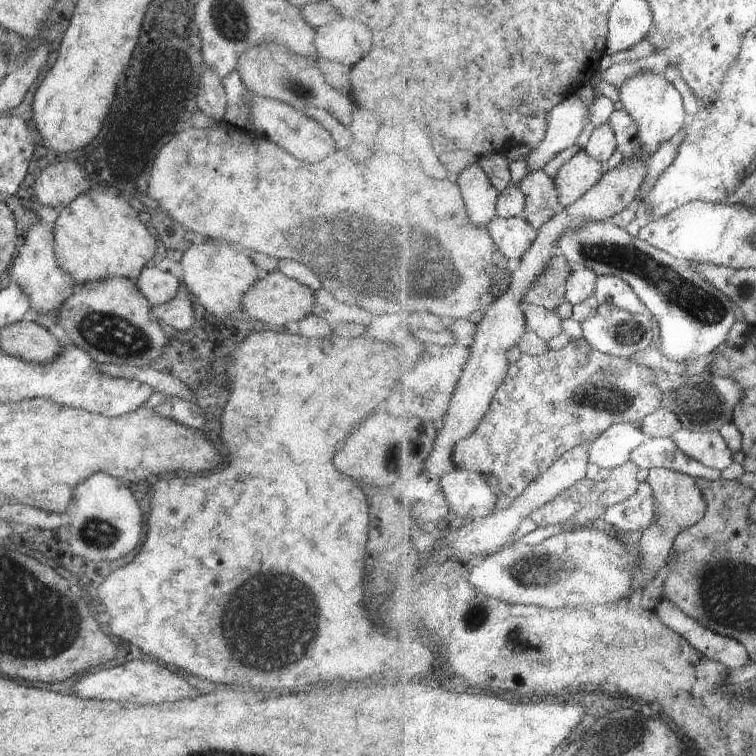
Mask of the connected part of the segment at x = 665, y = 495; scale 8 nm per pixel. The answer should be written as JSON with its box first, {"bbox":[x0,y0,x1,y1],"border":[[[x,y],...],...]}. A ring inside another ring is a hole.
{"bbox":[632,469,708,595],"border":[[[652,469],[647,481],[654,489],[657,510],[652,526],[643,533],[642,539],[639,541],[640,554],[642,554],[640,574],[636,576],[636,580],[632,584],[637,595],[646,590],[650,586],[650,582],[660,574],[660,570],[662,571],[662,568],[669,564],[671,554],[674,552],[676,538],[684,530],[704,521],[708,512],[708,502],[704,498],[704,492],[698,484],[698,479],[675,470]]]}

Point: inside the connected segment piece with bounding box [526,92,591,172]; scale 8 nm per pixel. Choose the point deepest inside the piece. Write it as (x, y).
(567, 121)

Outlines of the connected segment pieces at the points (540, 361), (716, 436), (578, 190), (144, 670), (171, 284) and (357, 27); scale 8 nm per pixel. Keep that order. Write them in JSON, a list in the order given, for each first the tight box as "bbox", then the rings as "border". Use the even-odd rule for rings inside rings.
[{"bbox":[454,337,663,502],"border":[[[585,337],[542,356],[523,353],[517,363],[511,364],[509,376],[498,390],[481,427],[469,439],[458,443],[454,460],[460,469],[496,476],[502,497],[510,502],[524,495],[529,486],[568,451],[600,439],[614,424],[632,423],[642,428],[649,414],[663,407],[661,375],[654,368],[594,348]]]},{"bbox":[673,427,733,471],"border":[[[683,427],[674,434],[673,439],[690,458],[706,466],[720,471],[732,466],[733,450],[721,431],[696,432]]]},{"bbox":[554,149,607,207],"border":[[[587,149],[580,150],[557,172],[554,178],[559,190],[562,207],[569,207],[577,203],[591,188],[600,183],[607,173],[607,165],[601,160],[590,156]]]},{"bbox":[70,662,198,704],"border":[[[126,662],[124,668],[116,666],[110,670],[98,670],[90,674],[82,674],[76,684],[70,688],[70,694],[84,700],[114,700],[114,702],[132,702],[132,704],[162,704],[184,700],[188,696],[198,696],[198,692],[186,684],[178,674],[170,674],[164,666],[154,666],[154,662]]]},{"bbox":[135,266,180,305],"border":[[[156,266],[144,267],[135,284],[151,305],[161,305],[172,300],[180,288],[176,276]]]},{"bbox":[315,17,372,66],"border":[[[340,17],[315,33],[315,47],[320,58],[352,66],[364,58],[372,44],[368,26],[356,20]]]}]

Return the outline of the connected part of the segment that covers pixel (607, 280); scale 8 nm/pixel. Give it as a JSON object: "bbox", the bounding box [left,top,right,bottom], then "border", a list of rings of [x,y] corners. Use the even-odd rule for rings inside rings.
{"bbox":[596,275,649,314],"border":[[[599,275],[596,294],[600,304],[614,304],[632,314],[649,314],[649,306],[638,296],[629,282],[616,275]]]}

